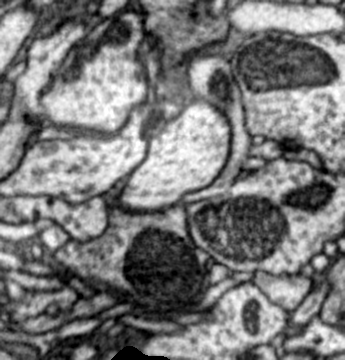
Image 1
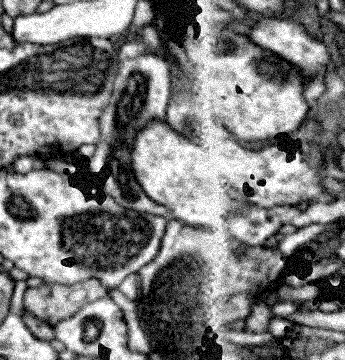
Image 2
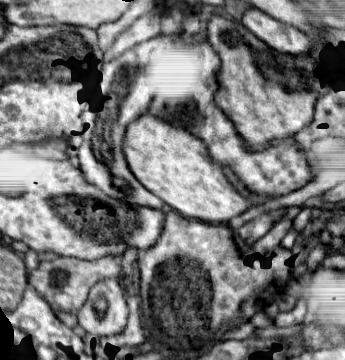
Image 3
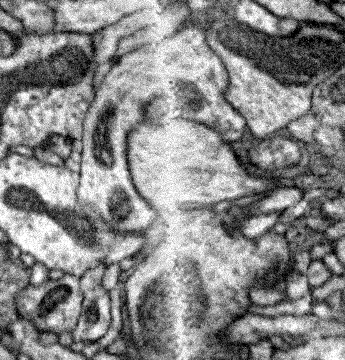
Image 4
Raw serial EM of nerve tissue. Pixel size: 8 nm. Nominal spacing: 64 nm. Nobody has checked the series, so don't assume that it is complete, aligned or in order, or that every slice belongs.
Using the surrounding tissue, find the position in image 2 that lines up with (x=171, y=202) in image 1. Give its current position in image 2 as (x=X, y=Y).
(x=179, y=213)

